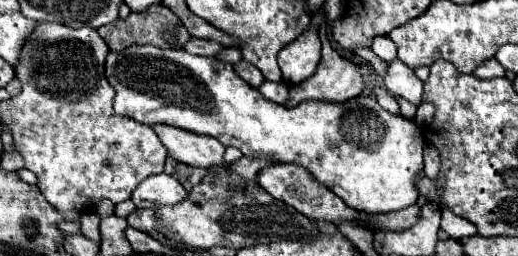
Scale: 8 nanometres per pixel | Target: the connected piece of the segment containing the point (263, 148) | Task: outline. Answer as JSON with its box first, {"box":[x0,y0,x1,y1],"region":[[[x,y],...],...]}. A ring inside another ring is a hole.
{"box":[105,45,423,213],"region":[[[133,45],[133,47],[127,47],[125,51],[111,51],[107,55],[107,61],[105,61],[105,77],[107,77],[109,85],[115,89],[113,109],[115,109],[117,115],[131,117],[131,119],[135,119],[137,123],[143,123],[143,125],[165,123],[165,125],[173,125],[173,127],[179,127],[179,129],[185,129],[185,131],[193,131],[193,133],[199,133],[199,135],[211,135],[211,137],[219,139],[225,147],[233,145],[233,147],[241,149],[245,157],[265,157],[265,159],[275,159],[277,163],[297,163],[297,165],[303,165],[305,169],[309,169],[309,173],[315,175],[317,181],[327,185],[351,209],[357,209],[357,211],[365,211],[365,213],[391,213],[391,211],[399,211],[399,209],[405,209],[405,207],[417,203],[419,193],[415,191],[415,181],[417,181],[417,173],[423,169],[423,137],[421,137],[421,129],[419,129],[419,125],[415,121],[409,121],[409,119],[405,119],[401,115],[393,115],[393,113],[385,111],[377,103],[375,97],[359,95],[359,97],[351,99],[349,103],[303,101],[297,107],[287,109],[287,107],[279,105],[279,103],[263,99],[263,95],[257,89],[253,89],[245,81],[241,81],[239,75],[233,71],[231,63],[223,63],[223,61],[219,61],[215,57],[211,57],[211,59],[209,57],[197,57],[197,55],[187,53],[185,49],[159,49],[159,47],[153,47],[153,45]]]}

